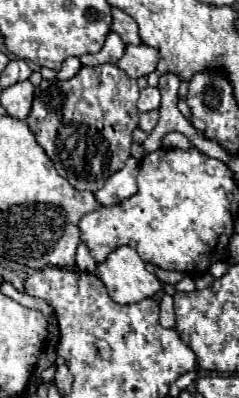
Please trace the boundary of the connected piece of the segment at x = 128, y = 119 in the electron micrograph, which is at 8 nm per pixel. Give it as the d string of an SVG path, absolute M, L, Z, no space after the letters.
M102 64L94 68L82 68L74 78L62 80L42 80L34 94L32 112L28 116L28 126L36 134L38 144L46 150L54 168L62 178L66 178L78 190L96 192L104 182L118 170L124 168L126 158L130 156L132 130L138 126L138 86L134 78L128 78L118 66Z

